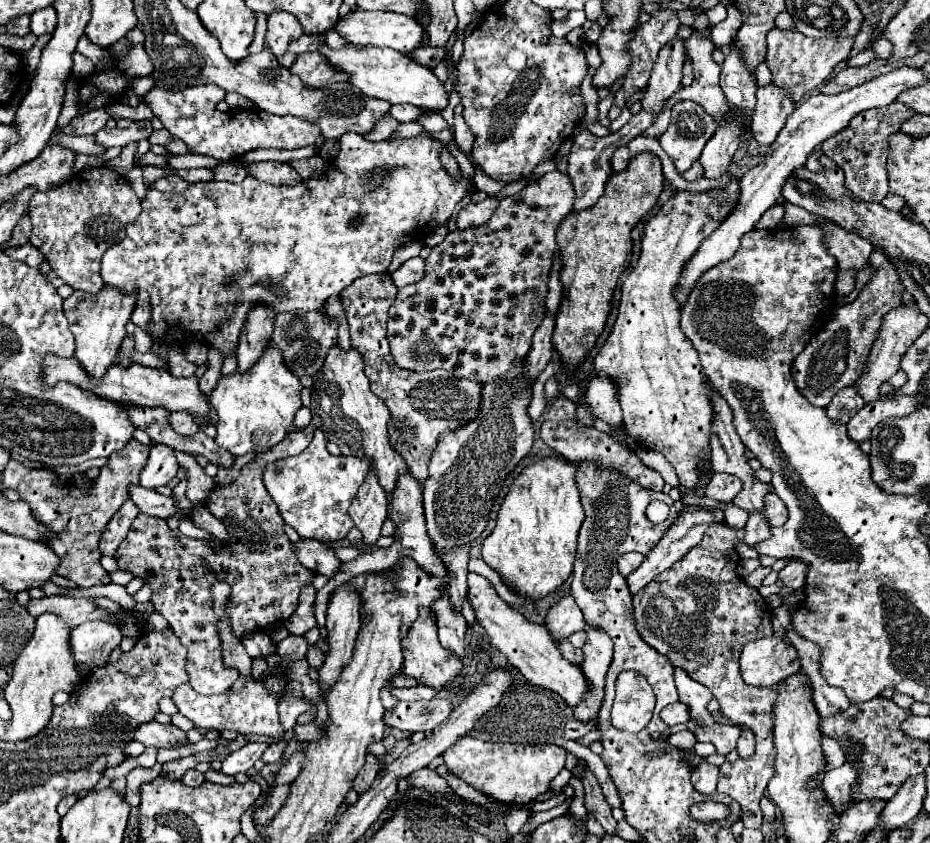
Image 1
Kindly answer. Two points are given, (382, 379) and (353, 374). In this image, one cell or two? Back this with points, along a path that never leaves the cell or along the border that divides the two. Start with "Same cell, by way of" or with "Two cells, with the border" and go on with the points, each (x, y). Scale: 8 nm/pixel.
Two cells, with the border (352, 346), (356, 347), (362, 355), (364, 372), (369, 378), (371, 391), (387, 405), (392, 418)

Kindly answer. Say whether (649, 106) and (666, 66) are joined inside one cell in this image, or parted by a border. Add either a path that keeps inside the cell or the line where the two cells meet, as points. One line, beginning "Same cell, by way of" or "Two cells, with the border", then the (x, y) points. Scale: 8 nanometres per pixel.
Same cell, by way of (662, 87)

